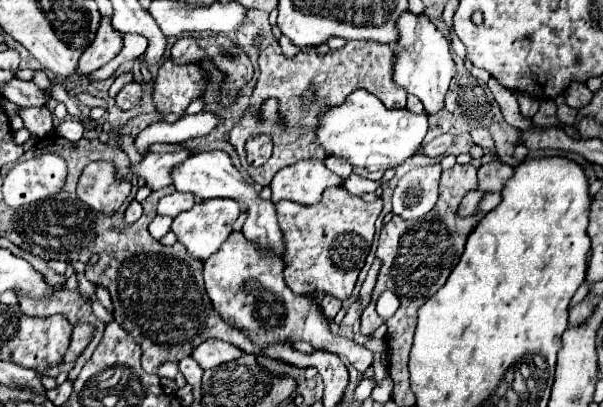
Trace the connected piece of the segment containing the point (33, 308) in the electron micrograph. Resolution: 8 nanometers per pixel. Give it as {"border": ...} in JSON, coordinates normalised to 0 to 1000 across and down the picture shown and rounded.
{"border":[[[108,713],[108,717],[98,717],[91,727],[85,727],[85,737],[78,742],[58,742],[58,737],[38,737],[38,727],[32,727],[32,742],[35,742],[35,767],[38,771],[48,771],[48,776],[61,776],[61,781],[71,781],[71,776],[88,776],[88,771],[101,771],[108,776],[118,796],[151,796],[158,801],[158,821],[151,830],[151,840],[144,845],[144,855],[131,870],[131,880],[124,885],[124,899],[121,909],[114,914],[114,934],[121,939],[138,894],[151,880],[151,865],[158,860],[158,850],[164,845],[167,826],[171,826],[171,806],[174,806],[174,791],[167,791],[154,767],[151,767],[151,752],[148,747],[138,747],[138,737],[131,737],[131,722],[124,713]]]}

